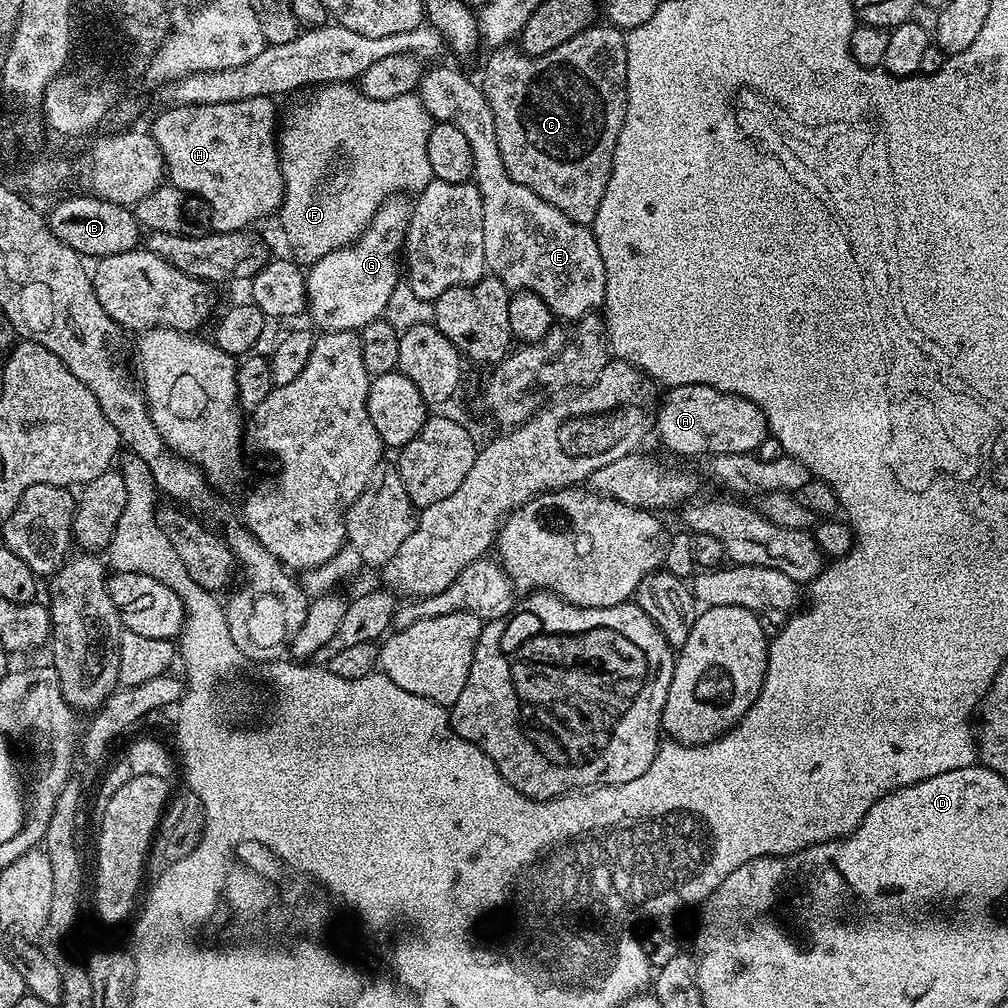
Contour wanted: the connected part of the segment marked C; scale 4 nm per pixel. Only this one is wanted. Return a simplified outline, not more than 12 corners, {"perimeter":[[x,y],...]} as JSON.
{"perimeter":[[626,36],[484,64],[502,162],[591,225],[626,118]]}

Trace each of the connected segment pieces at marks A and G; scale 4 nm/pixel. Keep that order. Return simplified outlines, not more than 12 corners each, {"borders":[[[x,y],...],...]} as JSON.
{"borders":[[[671,386],[654,432],[680,454],[752,454],[762,410],[714,386]],[[415,201],[313,263],[308,315],[325,331],[379,319],[400,282]]]}

